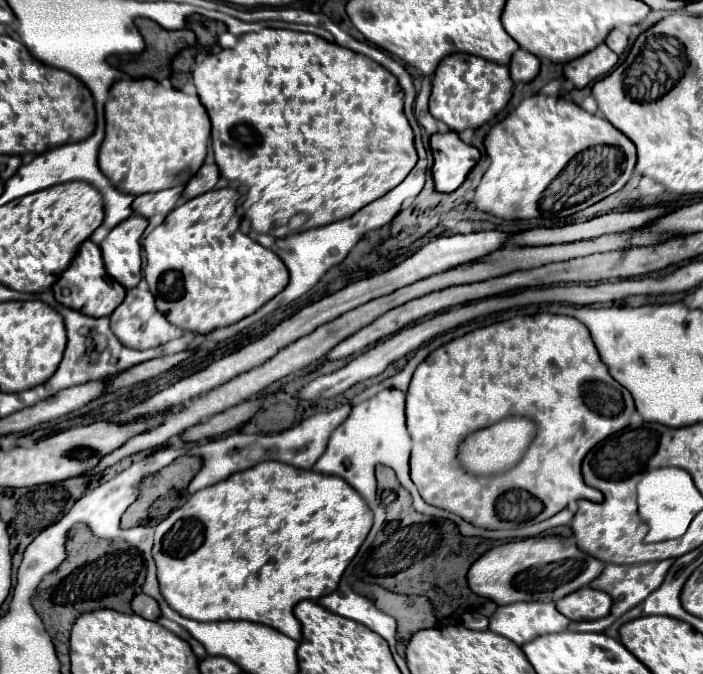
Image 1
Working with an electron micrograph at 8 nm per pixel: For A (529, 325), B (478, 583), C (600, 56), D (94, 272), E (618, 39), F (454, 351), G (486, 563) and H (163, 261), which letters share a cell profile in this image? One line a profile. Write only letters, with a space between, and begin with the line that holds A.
A F
B G
C
D
E
H

